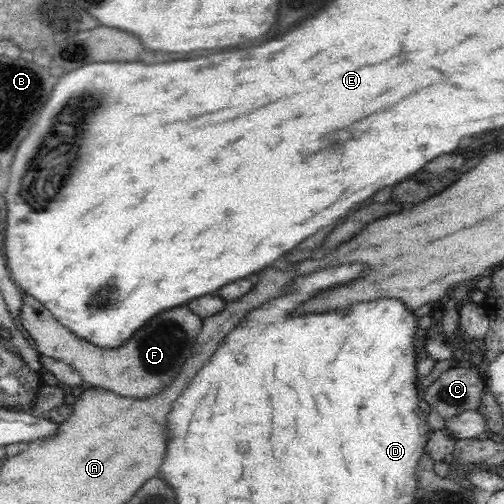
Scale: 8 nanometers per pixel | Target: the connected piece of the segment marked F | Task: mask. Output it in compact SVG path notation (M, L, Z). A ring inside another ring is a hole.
M21 294L22 306L18 317L24 330L36 344L38 354L52 357L75 368L81 379L92 387L111 390L120 396L142 398L154 394L168 386L176 372L182 368L180 362L190 358L196 338L202 330L203 318L194 314L186 304L162 310L156 317L150 318L134 338L126 340L126 346L116 349L103 349L67 329L41 302Z

